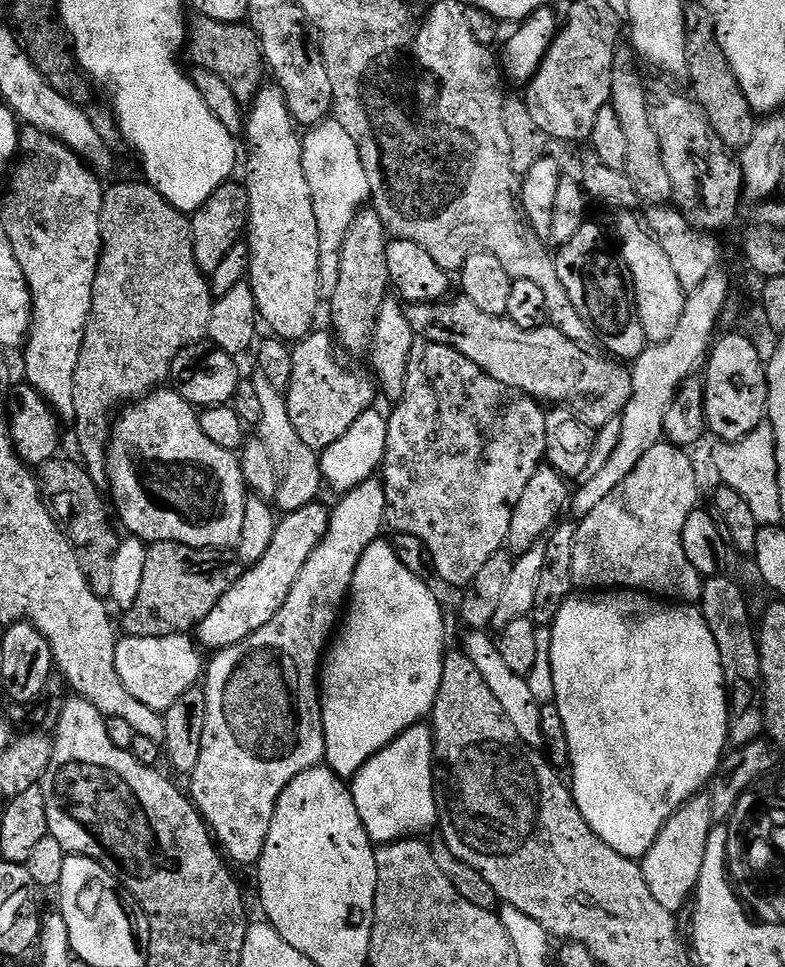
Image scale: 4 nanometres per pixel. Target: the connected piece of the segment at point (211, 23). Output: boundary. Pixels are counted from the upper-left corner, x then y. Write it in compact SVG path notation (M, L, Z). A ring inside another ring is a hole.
M193 15L192 25L187 25L186 32L192 35L192 41L187 41L186 52L193 61L193 65L210 70L210 74L218 74L230 90L234 90L234 98L241 102L251 102L256 99L258 89L265 83L266 65L264 63L264 49L260 46L260 39L247 23L227 24L218 22L214 18Z

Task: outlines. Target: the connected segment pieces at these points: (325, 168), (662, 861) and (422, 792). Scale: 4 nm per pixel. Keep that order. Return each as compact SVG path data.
M329 118L317 124L303 137L302 166L306 170L306 182L310 182L310 198L314 202L314 218L318 218L320 239L320 287L331 294L338 286L338 266L342 254L342 242L354 222L354 218L369 203L372 191L358 154L358 146L346 130Z
M697 794L666 821L650 850L639 861L642 878L646 878L646 887L666 910L680 914L695 897L698 878L702 874L702 862L706 858L706 842L713 827L710 798L707 794Z
M421 722L407 728L356 772L350 782L350 791L360 820L374 844L416 838L439 823L434 768L432 729Z

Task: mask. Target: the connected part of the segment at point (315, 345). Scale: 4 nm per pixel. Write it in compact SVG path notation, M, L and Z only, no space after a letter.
M313 330L292 348L294 374L286 393L290 422L294 422L294 430L298 430L302 442L318 454L334 446L334 442L338 442L338 438L342 438L342 434L362 418L367 408L373 407L372 399L378 396L373 377L347 368L340 356L341 349L328 330Z

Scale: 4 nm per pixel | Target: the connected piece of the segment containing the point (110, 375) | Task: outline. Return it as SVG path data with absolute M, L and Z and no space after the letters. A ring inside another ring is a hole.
M147 182L140 184L116 184L113 188L109 187L104 193L102 202L102 246L100 247L100 265L94 278L94 290L92 291L92 305L90 306L90 318L86 322L86 330L82 338L82 350L78 354L78 368L74 370L74 414L76 419L76 444L80 447L79 459L84 465L84 469L90 474L90 478L98 486L104 486L108 483L108 437L110 435L110 416L108 412L115 413L121 406L129 402L139 401L147 397L149 392L157 391L163 380L167 381L172 374L172 363L174 358L186 346L201 343L208 335L210 326L210 314L214 297L212 294L212 285L209 277L201 271L198 262L194 258L194 244L192 242L192 221L185 213L176 209L173 204L166 202L162 194Z

